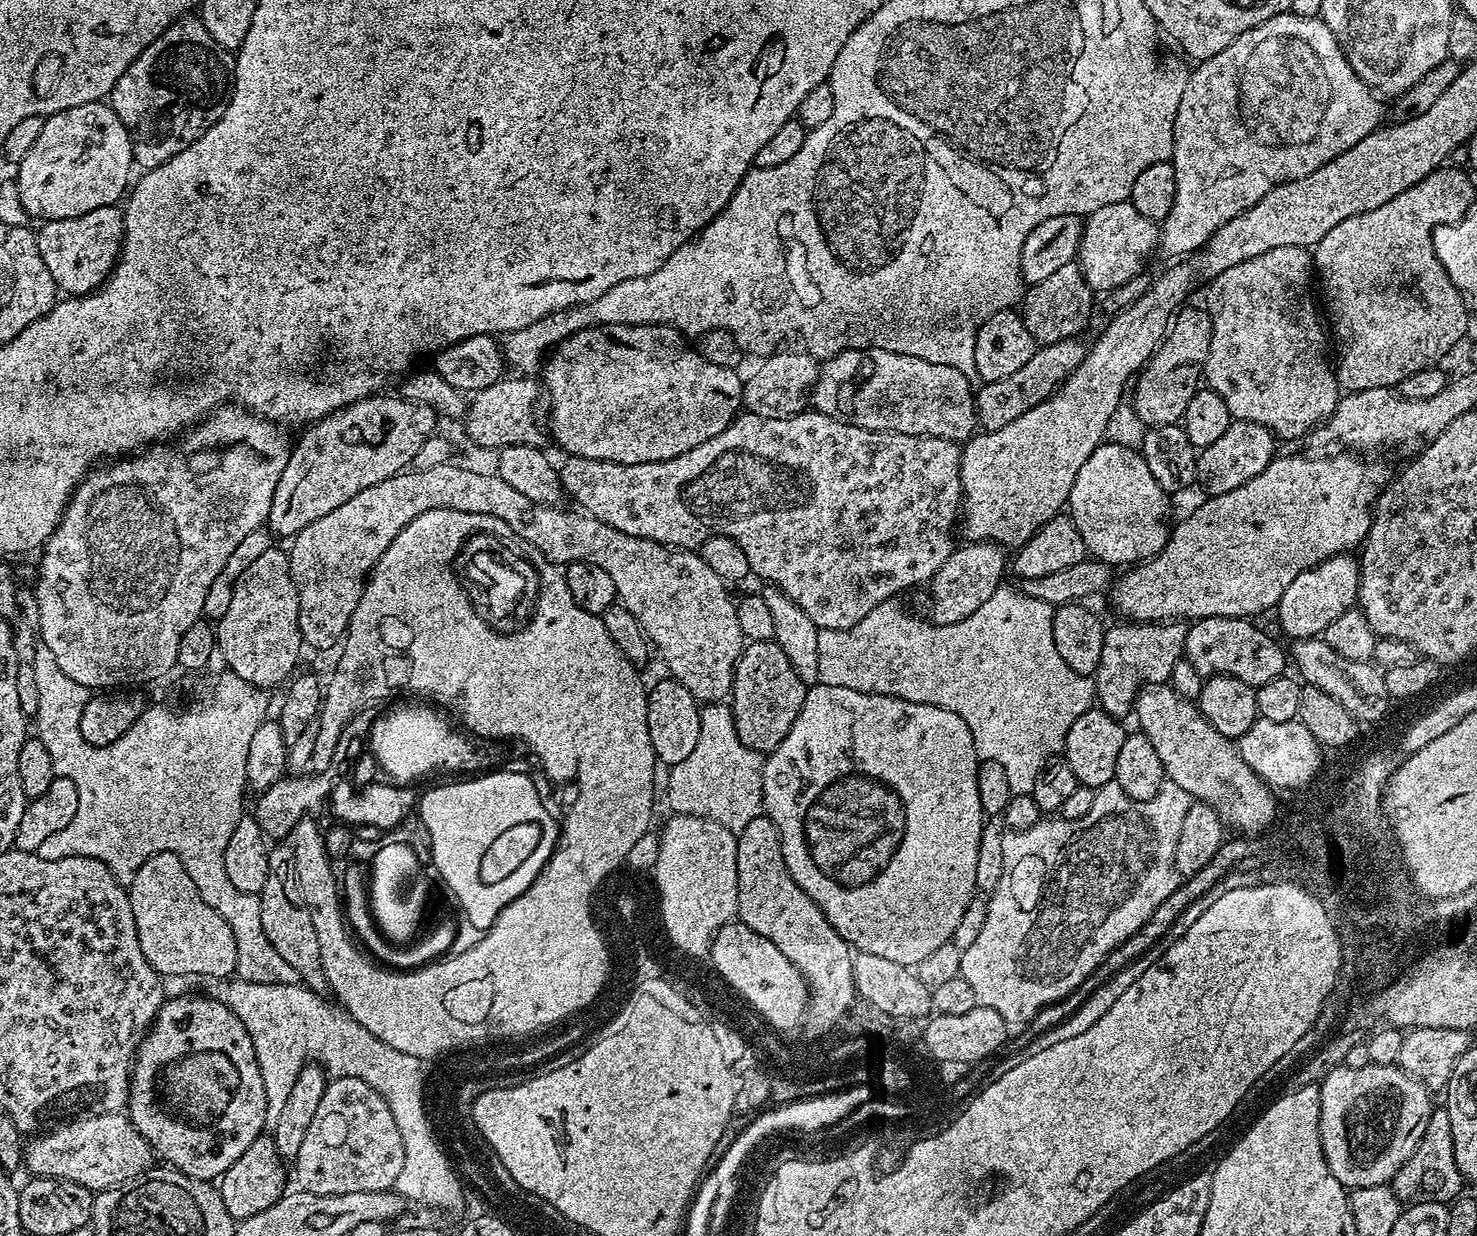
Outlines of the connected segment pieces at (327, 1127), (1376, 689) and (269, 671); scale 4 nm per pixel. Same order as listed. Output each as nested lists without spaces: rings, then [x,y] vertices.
[[[337,1076],[329,1079],[324,1085],[322,1102],[318,1102],[318,1111],[306,1130],[306,1138],[294,1161],[298,1188],[318,1195],[395,1189],[398,1174],[402,1174],[403,1161],[402,1134],[398,1134],[398,1122],[394,1122],[394,1114],[390,1114],[390,1106],[386,1106],[382,1094],[362,1082],[362,1078]]]
[[[1322,638],[1292,640],[1290,646],[1291,659],[1292,656],[1296,659],[1295,671],[1307,687],[1322,690],[1322,694],[1330,694],[1330,698],[1334,698],[1334,702],[1355,716],[1357,721],[1380,720],[1387,714],[1390,697],[1386,690],[1384,672],[1375,663],[1342,658],[1338,650],[1330,650]]]
[[[273,546],[261,554],[238,578],[234,586],[234,598],[230,598],[230,606],[220,620],[215,621],[216,647],[219,655],[224,655],[227,671],[233,672],[242,682],[250,682],[259,688],[270,690],[274,684],[281,684],[297,671],[296,659],[300,656],[302,641],[300,639],[300,623],[298,622],[298,590],[294,586],[294,578],[290,570],[288,552]]]

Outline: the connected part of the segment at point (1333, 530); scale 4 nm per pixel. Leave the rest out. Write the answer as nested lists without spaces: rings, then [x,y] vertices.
[[[1277,455],[1268,463],[1262,474],[1254,474],[1250,482],[1242,482],[1238,490],[1226,490],[1226,494],[1208,496],[1204,501],[1181,522],[1171,529],[1166,546],[1151,560],[1145,560],[1135,566],[1129,567],[1128,572],[1120,581],[1117,579],[1111,585],[1112,604],[1121,612],[1121,617],[1132,622],[1195,622],[1207,616],[1238,616],[1241,618],[1256,618],[1259,612],[1275,609],[1276,603],[1282,598],[1286,586],[1298,578],[1306,570],[1318,566],[1323,560],[1331,556],[1351,553],[1363,545],[1368,536],[1374,515],[1374,505],[1380,498],[1380,493],[1388,486],[1390,472],[1384,464],[1375,464],[1372,458],[1352,456],[1283,456]]]

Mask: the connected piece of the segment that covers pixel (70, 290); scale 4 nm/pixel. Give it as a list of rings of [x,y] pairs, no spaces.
[[[111,204],[90,210],[90,214],[78,218],[45,220],[36,232],[36,241],[38,254],[42,254],[42,262],[46,262],[46,270],[50,270],[50,278],[54,278],[57,289],[68,296],[85,296],[88,292],[95,292],[107,280],[120,258],[120,245],[124,242],[124,213],[117,205]]]

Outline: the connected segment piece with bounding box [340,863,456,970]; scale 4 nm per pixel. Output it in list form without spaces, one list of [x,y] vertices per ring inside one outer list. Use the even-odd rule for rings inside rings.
[[[350,864],[341,873],[340,885],[342,889],[342,906],[345,910],[345,919],[359,940],[359,943],[366,947],[374,941],[374,946],[382,956],[394,958],[388,962],[389,967],[398,970],[412,970],[417,967],[423,967],[427,963],[434,962],[440,957],[447,955],[456,940],[456,924],[452,920],[440,921],[424,939],[421,937],[418,941],[407,946],[399,946],[387,940],[381,935],[370,911],[368,872],[365,865]],[[366,945],[366,946],[365,946]]]

